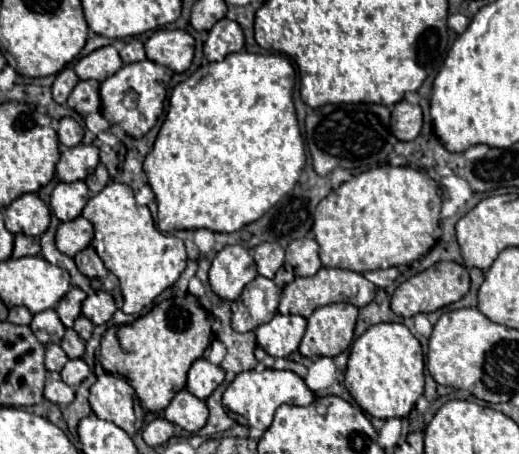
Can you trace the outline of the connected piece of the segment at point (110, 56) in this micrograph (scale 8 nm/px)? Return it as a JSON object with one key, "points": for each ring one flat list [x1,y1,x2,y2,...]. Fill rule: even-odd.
{"points":[[105,46,105,48,91,52,85,58,79,58,75,62,73,70,81,80,103,82,105,78,113,76,113,72,117,72,121,66,123,66,123,62,121,62,117,50,113,46]]}

